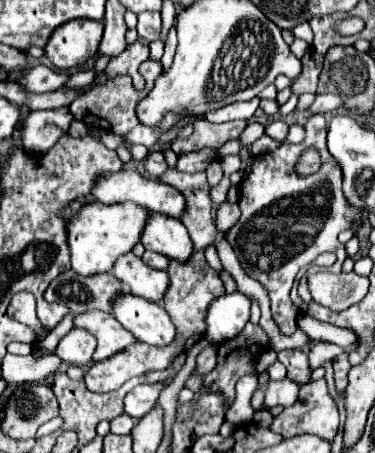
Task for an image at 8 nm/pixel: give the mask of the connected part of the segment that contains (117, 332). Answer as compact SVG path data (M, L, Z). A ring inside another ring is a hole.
M100 310L76 314L74 328L86 328L98 340L94 360L106 360L108 356L136 342L136 338L126 328L122 328L122 324L112 314Z

